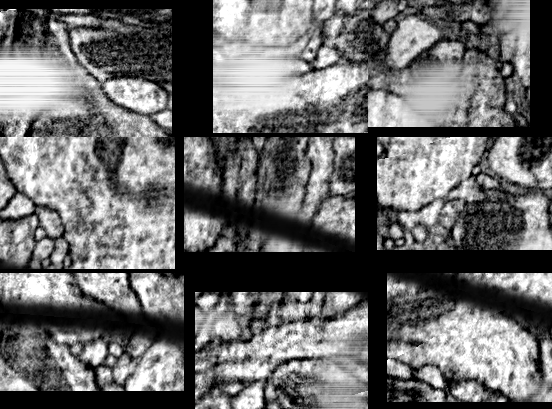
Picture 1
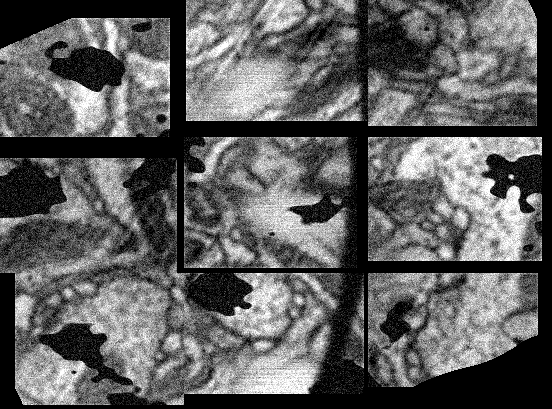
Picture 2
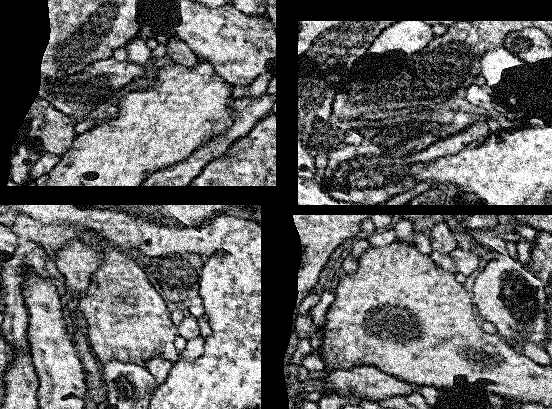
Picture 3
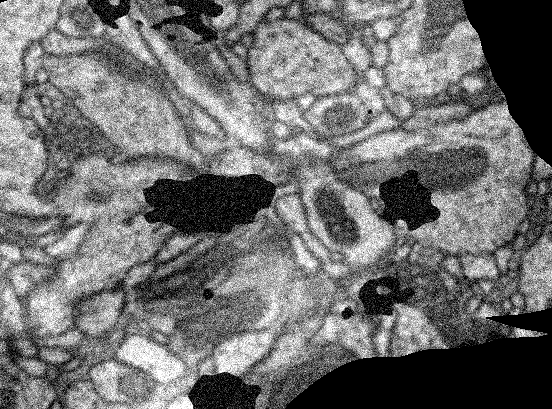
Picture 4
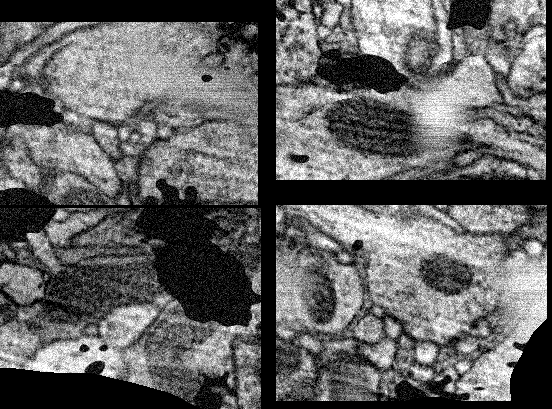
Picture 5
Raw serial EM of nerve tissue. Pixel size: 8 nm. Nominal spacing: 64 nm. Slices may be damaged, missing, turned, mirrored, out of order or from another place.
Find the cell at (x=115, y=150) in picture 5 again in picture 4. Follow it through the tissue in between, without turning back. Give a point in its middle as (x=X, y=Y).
(x=326, y=26)

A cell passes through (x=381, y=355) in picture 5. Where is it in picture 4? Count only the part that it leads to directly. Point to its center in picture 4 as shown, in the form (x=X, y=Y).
(x=452, y=264)

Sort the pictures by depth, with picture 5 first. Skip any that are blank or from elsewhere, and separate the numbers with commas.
5, 3, 1, 4, 2

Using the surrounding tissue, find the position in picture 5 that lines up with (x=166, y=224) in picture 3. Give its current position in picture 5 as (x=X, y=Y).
(x=381, y=110)

